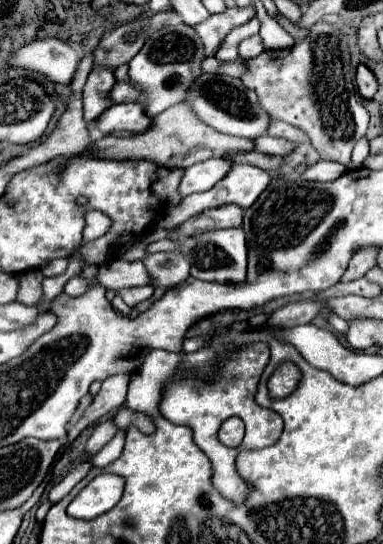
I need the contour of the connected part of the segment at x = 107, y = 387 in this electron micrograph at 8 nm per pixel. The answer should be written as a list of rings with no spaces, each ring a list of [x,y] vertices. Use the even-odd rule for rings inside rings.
[[[113,375],[111,379],[105,379],[101,385],[101,391],[93,399],[93,403],[87,407],[83,417],[69,431],[69,443],[73,443],[85,427],[97,423],[103,415],[107,415],[109,411],[123,405],[125,395],[127,395],[127,385],[129,385],[129,375]]]

